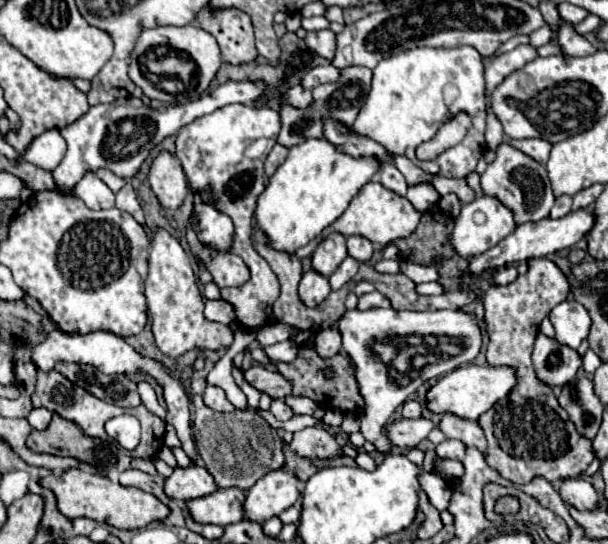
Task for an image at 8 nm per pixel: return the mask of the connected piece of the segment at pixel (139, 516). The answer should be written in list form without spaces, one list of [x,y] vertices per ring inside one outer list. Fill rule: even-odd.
[[[71,468],[63,476],[47,476],[41,478],[41,484],[51,488],[57,496],[57,506],[67,518],[91,518],[97,522],[107,522],[115,528],[145,528],[149,522],[155,520],[165,520],[171,514],[171,508],[165,506],[157,496],[143,492],[139,488],[129,488],[111,482],[109,478],[101,478],[95,472],[81,470],[81,468]]]

